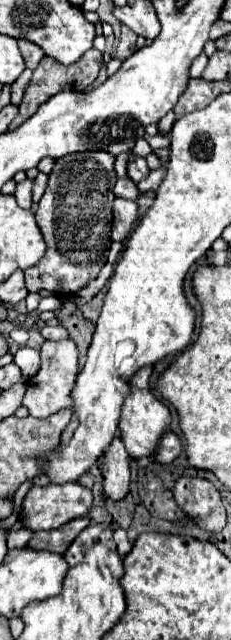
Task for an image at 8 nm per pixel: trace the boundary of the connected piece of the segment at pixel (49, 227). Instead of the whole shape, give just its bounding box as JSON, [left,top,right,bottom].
[25,151,117,295]

